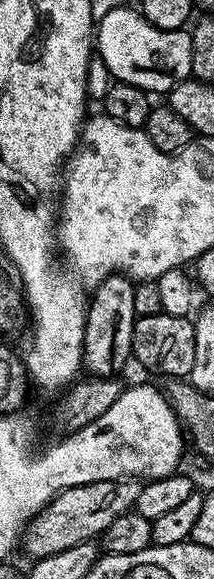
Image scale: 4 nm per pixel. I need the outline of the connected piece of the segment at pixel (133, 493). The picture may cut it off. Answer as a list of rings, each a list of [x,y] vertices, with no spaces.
[[[104,480],[92,484],[80,484],[68,488],[56,495],[43,510],[31,519],[26,527],[21,549],[26,549],[30,560],[56,556],[56,552],[64,552],[75,544],[95,541],[120,516],[134,509],[136,500],[140,496],[143,483],[138,480]]]

